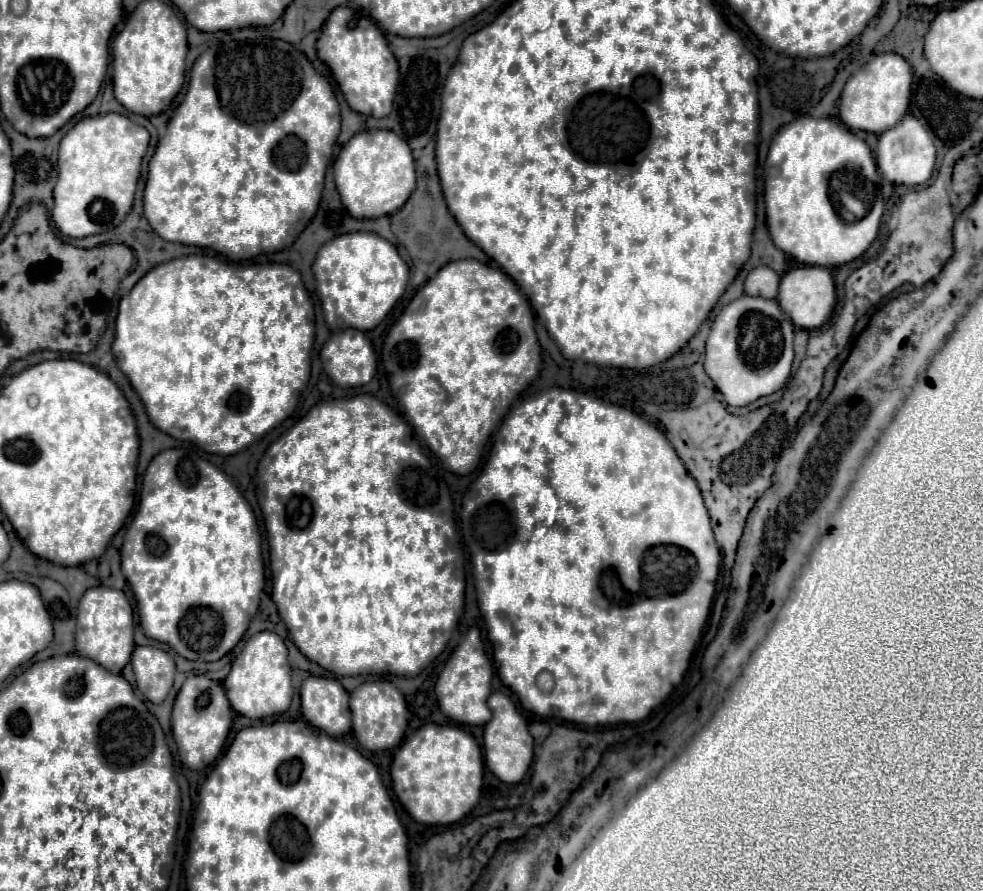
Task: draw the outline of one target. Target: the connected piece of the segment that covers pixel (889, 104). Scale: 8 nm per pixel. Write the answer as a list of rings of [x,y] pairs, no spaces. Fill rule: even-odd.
[[[894,52],[878,54],[868,64],[864,64],[858,72],[848,78],[844,92],[840,96],[840,118],[852,130],[864,130],[882,134],[892,128],[908,110],[910,102],[910,86],[912,86],[912,70],[910,64]]]

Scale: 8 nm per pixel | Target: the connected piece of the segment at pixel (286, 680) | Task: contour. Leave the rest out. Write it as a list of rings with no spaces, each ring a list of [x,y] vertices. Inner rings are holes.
[[[258,632],[244,644],[242,652],[236,656],[232,664],[230,674],[222,682],[226,696],[238,714],[258,720],[258,718],[282,714],[284,710],[288,710],[294,688],[292,688],[290,664],[286,656],[288,656],[288,650],[282,638],[274,632]]]

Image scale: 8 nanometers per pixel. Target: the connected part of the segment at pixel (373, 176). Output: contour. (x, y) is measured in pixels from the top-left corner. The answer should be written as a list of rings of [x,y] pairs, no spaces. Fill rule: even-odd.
[[[362,130],[340,150],[334,182],[342,204],[354,218],[378,218],[404,206],[416,186],[416,162],[410,146],[392,130]]]

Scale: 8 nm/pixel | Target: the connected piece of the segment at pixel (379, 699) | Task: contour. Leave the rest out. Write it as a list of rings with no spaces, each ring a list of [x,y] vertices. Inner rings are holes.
[[[364,682],[350,694],[352,732],[360,746],[366,750],[390,750],[396,748],[404,736],[408,724],[406,700],[400,690],[390,682]]]

